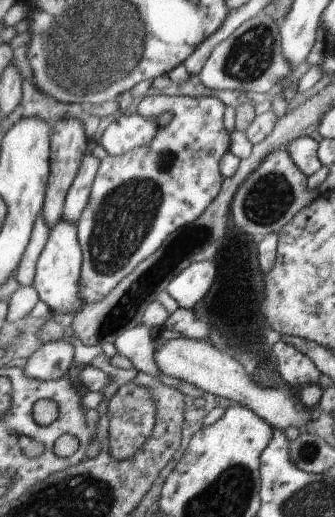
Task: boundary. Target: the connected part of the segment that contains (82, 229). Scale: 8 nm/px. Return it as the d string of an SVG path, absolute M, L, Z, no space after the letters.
M151 91L145 97L142 98L138 104L137 112L145 117L159 117L162 113L170 113L171 121L165 126L158 129L156 136L150 140L149 144L145 147L136 147L128 152L122 153L121 155L110 156L106 155L99 162L99 169L97 170L91 193L89 196L88 204L86 208L80 214L80 218L77 220L77 237L83 259L81 262L81 271L78 279L78 292L81 296L81 301L84 305L98 302L102 300L114 287L125 277L130 274L131 270L134 270L140 262L145 258L148 258L151 254L156 252L156 249L162 244L162 241L178 228L183 227L188 222L196 221L197 218L204 212L204 209L217 197L220 192L221 184L223 183L224 177L219 169L221 158L229 150L231 143L231 134L227 131L227 128L223 123L223 116L226 110L226 105L216 97L190 97L190 96L169 96L162 95Z

